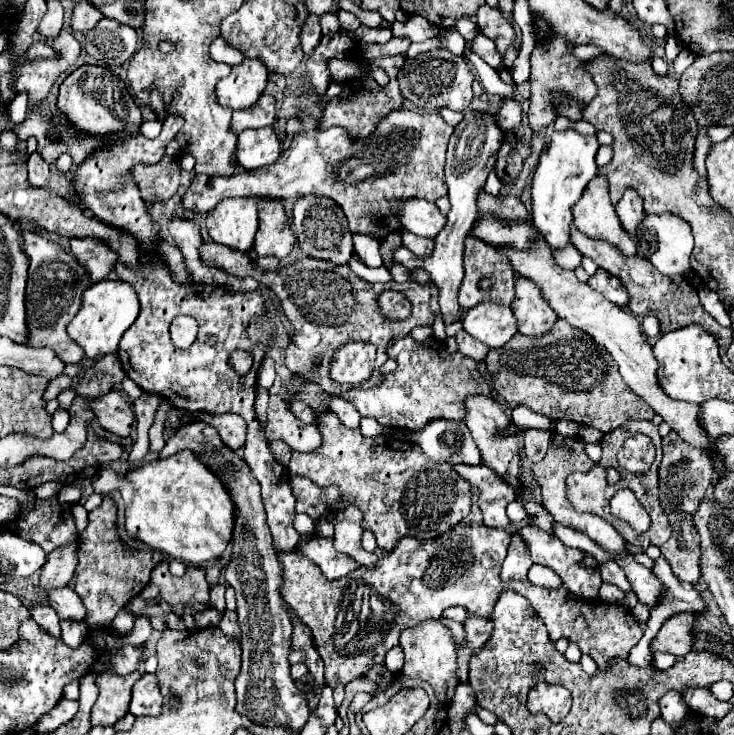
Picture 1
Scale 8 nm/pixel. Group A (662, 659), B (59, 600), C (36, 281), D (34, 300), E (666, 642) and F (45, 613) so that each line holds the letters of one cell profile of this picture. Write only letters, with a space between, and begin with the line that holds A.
A
B
C D
E
F

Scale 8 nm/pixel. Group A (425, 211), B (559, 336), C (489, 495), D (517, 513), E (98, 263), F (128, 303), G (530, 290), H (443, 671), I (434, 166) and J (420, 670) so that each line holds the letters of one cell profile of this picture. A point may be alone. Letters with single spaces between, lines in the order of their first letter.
A
B
C
D
E
F
G
H J
I

